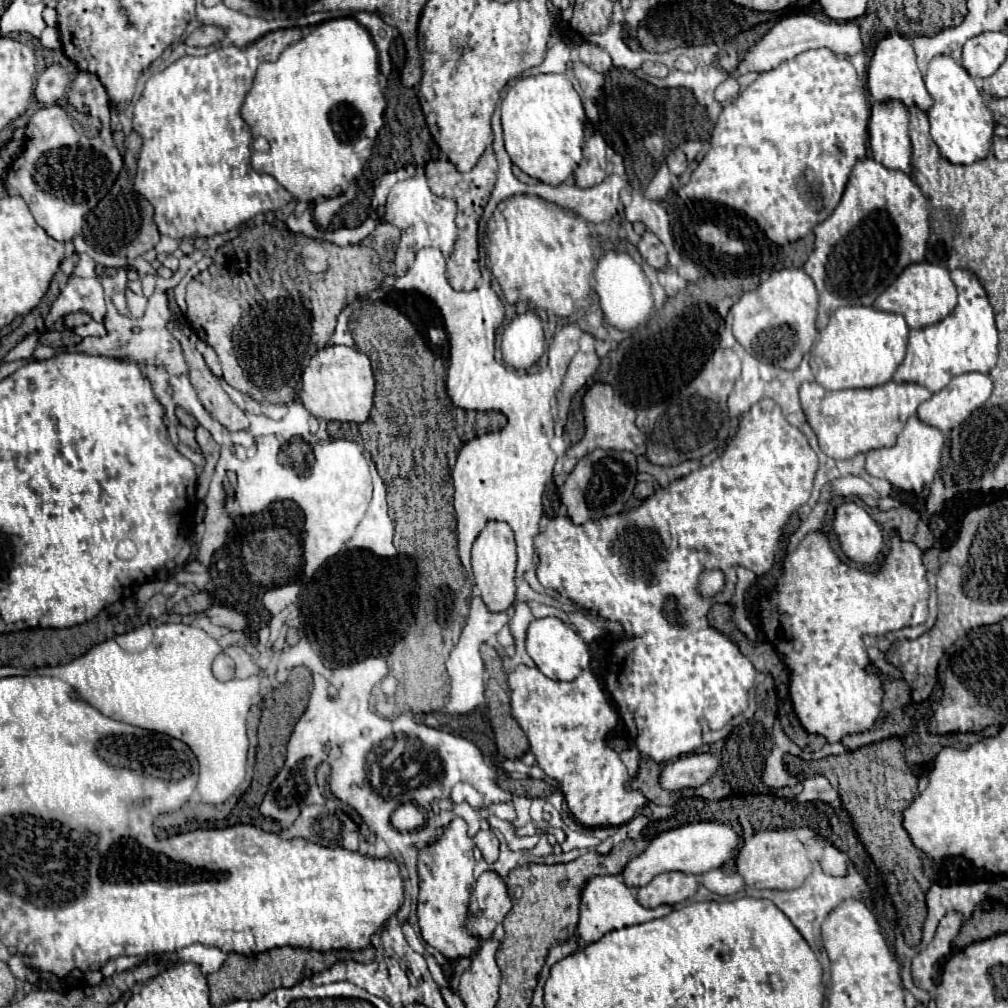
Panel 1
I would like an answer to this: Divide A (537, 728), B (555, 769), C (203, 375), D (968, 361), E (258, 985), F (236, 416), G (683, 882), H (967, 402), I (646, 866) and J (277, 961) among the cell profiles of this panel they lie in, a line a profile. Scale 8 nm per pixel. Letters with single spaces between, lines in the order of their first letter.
A B
C F
D
E J
G
H
I

